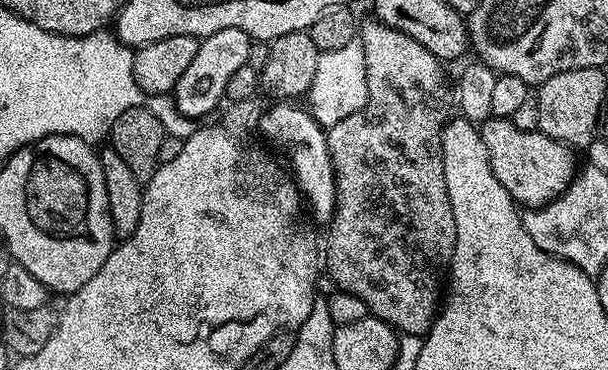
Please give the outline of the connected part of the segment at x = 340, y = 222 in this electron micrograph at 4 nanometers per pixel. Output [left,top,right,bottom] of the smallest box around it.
[325,19,455,337]

